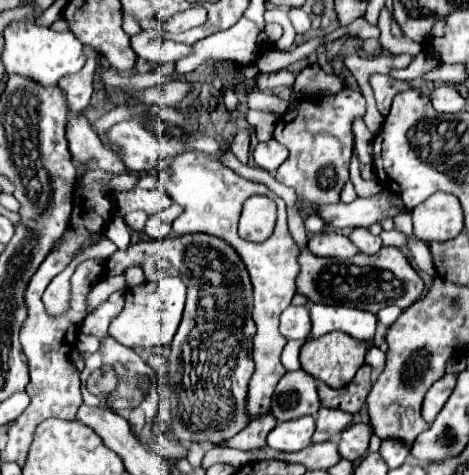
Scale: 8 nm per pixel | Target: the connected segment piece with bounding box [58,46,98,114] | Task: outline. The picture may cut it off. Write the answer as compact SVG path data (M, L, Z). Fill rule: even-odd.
M84 46L86 50L86 66L82 66L82 70L78 74L66 76L62 78L62 82L58 82L60 88L64 88L70 110L74 114L80 114L92 96L92 84L94 84L94 76L96 76L96 68L98 68L98 52L90 46Z

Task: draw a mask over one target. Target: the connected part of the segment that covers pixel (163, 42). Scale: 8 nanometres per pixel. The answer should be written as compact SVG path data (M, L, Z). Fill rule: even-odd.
M142 30L130 38L130 44L138 58L144 58L152 64L174 64L178 58L190 54L190 46L178 44L158 30Z

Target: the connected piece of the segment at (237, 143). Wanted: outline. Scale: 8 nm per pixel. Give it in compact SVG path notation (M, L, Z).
M238 130L234 142L232 142L232 150L234 150L234 156L246 164L248 162L248 156L250 156L250 134L246 130Z

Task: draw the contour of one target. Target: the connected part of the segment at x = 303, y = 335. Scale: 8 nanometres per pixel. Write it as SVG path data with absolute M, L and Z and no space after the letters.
M288 306L280 316L280 334L288 340L306 340L310 334L308 306Z

